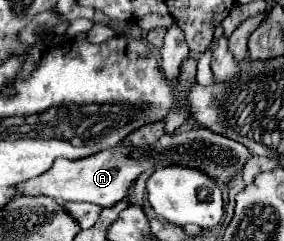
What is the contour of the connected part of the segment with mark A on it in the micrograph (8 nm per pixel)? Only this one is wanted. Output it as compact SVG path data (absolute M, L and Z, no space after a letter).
M156 122L156 124L148 124L148 126L136 130L134 134L130 134L124 140L124 144L128 144L128 146L102 150L100 154L76 160L76 162L58 158L54 162L52 170L44 172L40 178L32 178L32 182L24 182L24 186L20 186L20 188L24 194L32 194L32 196L44 194L44 196L52 196L56 200L114 206L116 202L120 202L128 196L128 190L144 172L150 174L164 166L186 166L186 168L196 168L196 170L204 172L218 184L228 184L236 174L242 174L244 164L252 158L252 154L246 146L242 146L230 138L224 138L220 134L214 134L206 128L192 128L190 132L176 132L170 136L168 134L162 136L162 134L164 134L164 122Z

